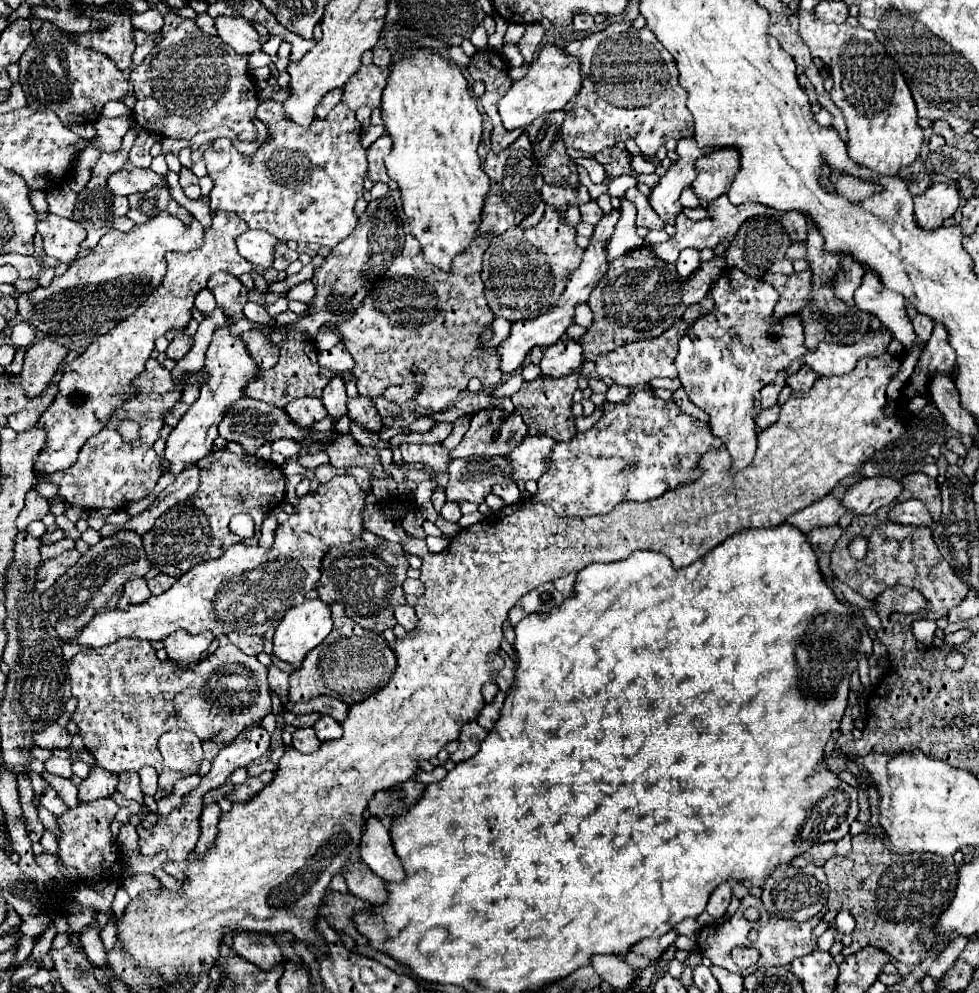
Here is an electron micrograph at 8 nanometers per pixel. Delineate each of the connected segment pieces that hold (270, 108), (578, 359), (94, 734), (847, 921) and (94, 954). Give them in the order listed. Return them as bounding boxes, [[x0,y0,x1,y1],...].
[[202,99,366,246],[540,340,584,378],[68,636,272,790],[836,912,854,936],[80,930,108,976]]

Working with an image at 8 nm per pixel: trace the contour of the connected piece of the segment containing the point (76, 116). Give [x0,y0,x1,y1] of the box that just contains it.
[18,22,130,126]

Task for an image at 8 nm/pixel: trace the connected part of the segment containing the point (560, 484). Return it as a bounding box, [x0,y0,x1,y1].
[534,390,720,518]

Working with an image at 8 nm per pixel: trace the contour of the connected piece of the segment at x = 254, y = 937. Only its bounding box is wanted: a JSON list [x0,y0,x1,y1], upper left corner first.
[232,932,282,970]

